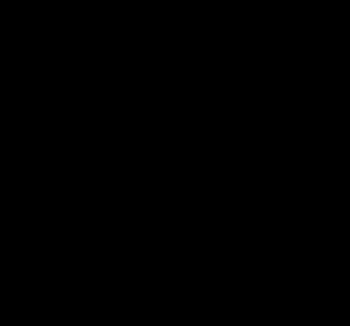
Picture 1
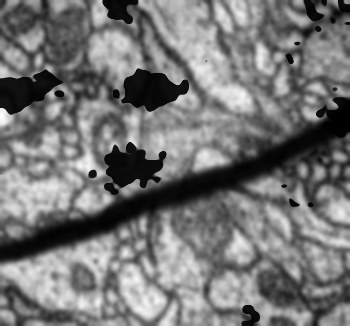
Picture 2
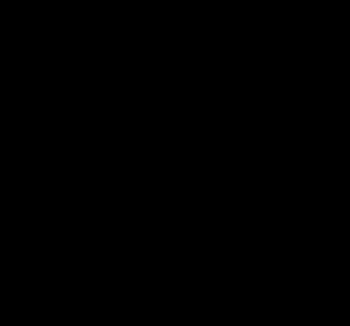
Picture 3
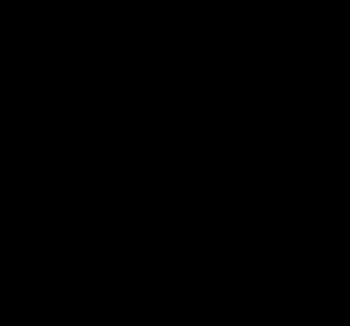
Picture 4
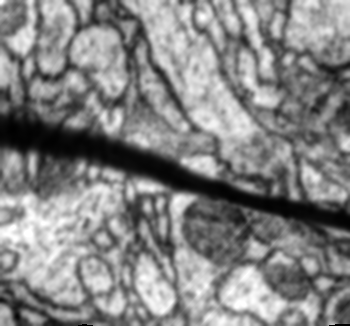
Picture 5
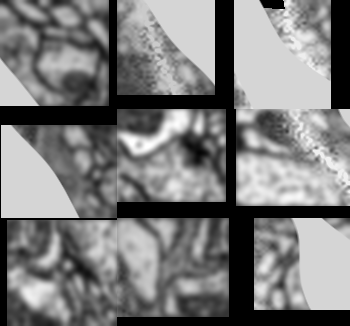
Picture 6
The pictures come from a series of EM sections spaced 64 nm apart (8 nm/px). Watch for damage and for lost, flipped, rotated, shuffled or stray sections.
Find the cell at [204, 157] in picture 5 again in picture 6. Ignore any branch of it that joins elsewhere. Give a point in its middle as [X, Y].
[75, 135]

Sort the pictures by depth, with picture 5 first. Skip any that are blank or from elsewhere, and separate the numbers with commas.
5, 2, 6

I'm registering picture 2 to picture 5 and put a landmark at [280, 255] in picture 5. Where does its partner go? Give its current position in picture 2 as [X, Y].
[265, 255]

